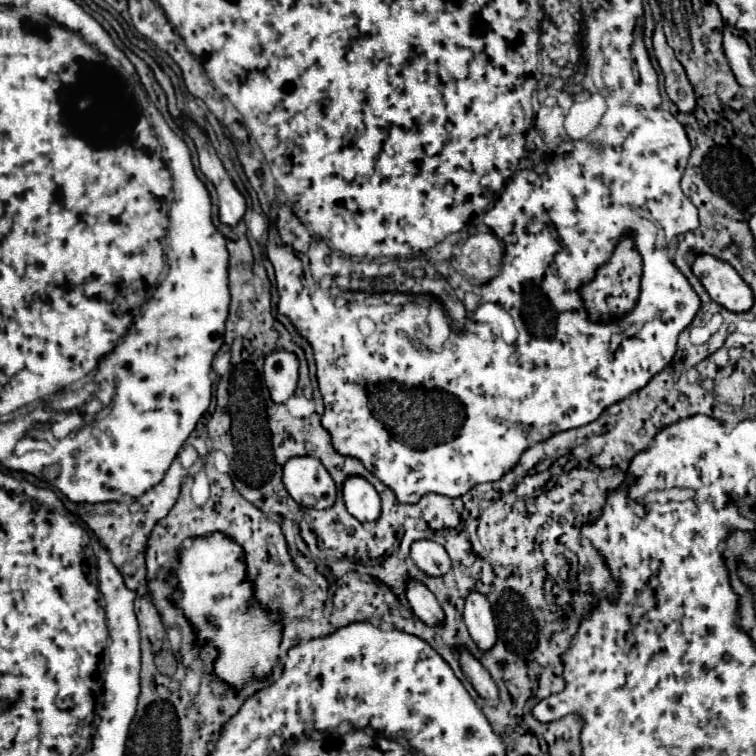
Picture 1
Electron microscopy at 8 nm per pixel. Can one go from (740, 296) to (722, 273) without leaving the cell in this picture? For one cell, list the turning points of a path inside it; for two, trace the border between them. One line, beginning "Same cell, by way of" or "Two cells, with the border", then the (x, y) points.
Same cell, by way of (727, 286)

